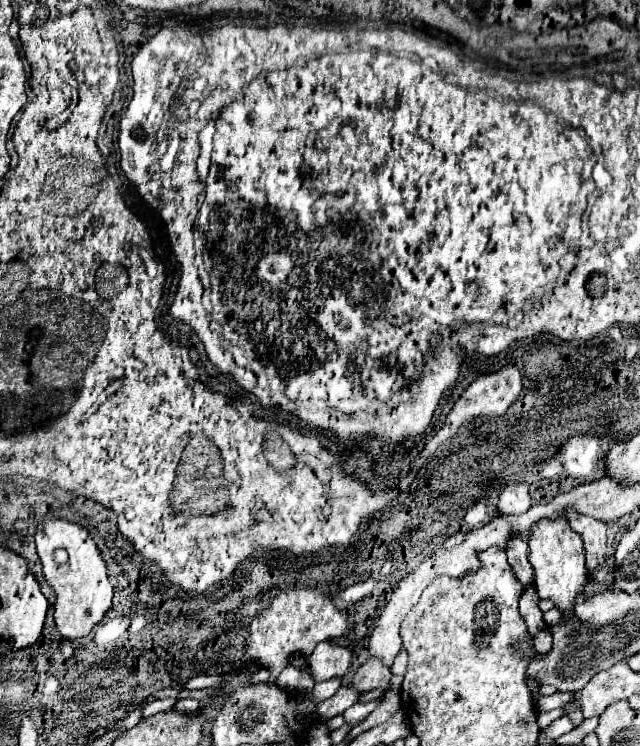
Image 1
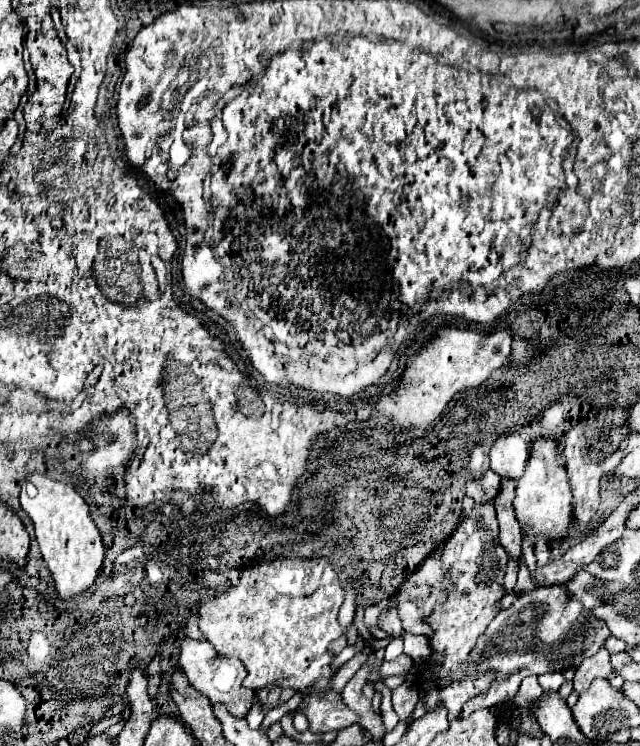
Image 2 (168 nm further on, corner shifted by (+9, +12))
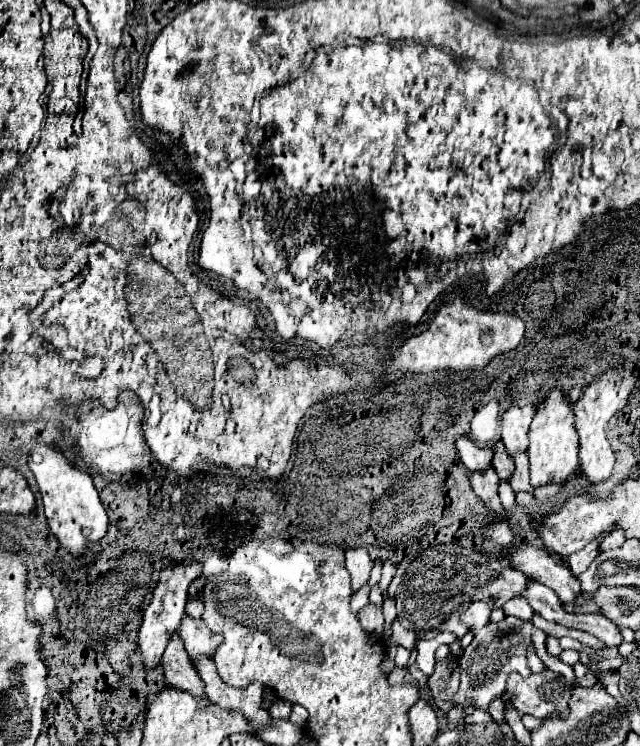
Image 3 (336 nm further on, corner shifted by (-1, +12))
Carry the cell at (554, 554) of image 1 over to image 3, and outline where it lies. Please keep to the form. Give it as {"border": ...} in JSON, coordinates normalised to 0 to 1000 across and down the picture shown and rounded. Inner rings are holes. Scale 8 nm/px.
{"border":[[[864,520],[839,547],[827,574],[827,619],[830,619],[830,651],[848,651],[864,646],[886,646],[892,635],[905,633],[905,595],[898,579],[898,555],[889,534],[875,520]]]}

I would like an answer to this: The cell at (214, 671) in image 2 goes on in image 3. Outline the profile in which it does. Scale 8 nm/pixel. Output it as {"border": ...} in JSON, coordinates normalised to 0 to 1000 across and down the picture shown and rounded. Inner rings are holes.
{"border":[[[286,823],[286,828],[283,828],[280,853],[286,855],[289,871],[302,885],[308,885],[314,879],[333,882],[339,863],[342,863],[342,853],[333,850],[314,828],[305,831],[295,823]]]}

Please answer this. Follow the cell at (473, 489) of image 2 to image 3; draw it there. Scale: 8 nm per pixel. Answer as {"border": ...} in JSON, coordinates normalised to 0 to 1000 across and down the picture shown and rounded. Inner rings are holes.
{"border":[[[730,582],[714,584],[711,601],[720,619],[727,625],[736,625],[733,630],[758,630],[770,617],[770,606],[764,601],[748,601]]]}

